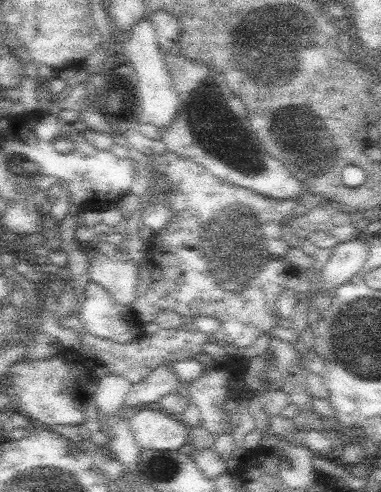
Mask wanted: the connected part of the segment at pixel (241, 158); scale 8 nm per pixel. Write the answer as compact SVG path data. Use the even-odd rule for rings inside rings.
M158 10L151 21L174 86L181 96L180 110L172 126L160 129L160 139L165 143L166 151L198 162L208 168L218 180L254 190L264 197L278 200L300 199L305 187L285 164L260 144L257 134L252 130L245 102L234 94L224 74L216 72L212 64L188 60L179 52L179 40L176 42L180 31L178 18L166 10Z

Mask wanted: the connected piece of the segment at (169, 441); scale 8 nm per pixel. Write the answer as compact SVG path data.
M161 409L140 410L129 422L135 440L143 450L179 451L191 440L191 428Z

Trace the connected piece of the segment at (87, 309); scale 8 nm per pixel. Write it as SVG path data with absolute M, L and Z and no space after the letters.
M90 281L84 291L80 321L84 330L105 341L128 344L139 340L147 328L134 314L132 304L120 304L106 287Z

